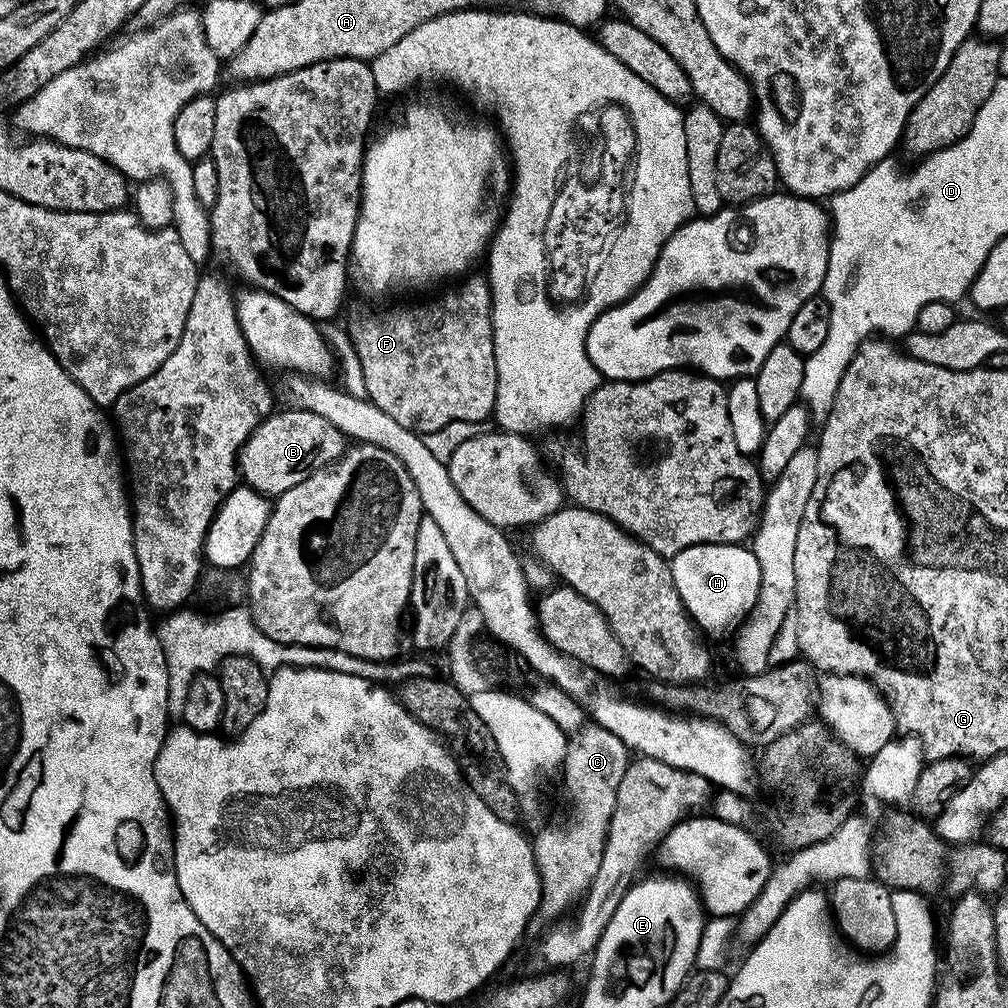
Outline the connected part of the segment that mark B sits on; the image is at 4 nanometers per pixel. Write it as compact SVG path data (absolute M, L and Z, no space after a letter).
M298 408L273 411L248 436L237 456L237 469L247 487L275 498L304 482L310 474L343 456L348 440L324 416Z

